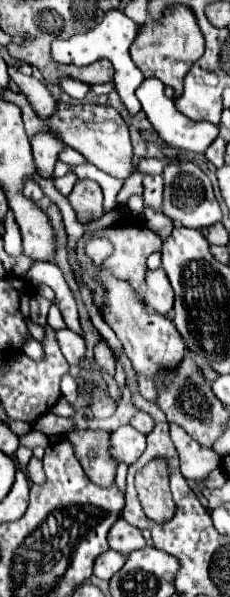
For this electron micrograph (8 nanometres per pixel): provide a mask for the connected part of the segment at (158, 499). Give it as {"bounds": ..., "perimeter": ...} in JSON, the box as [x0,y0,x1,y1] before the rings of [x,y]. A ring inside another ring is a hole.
{"bounds":[135,459,175,523],"perimeter":[[[153,459],[135,475],[135,487],[143,511],[155,523],[165,523],[175,515],[167,473],[169,471],[165,459]]]}

